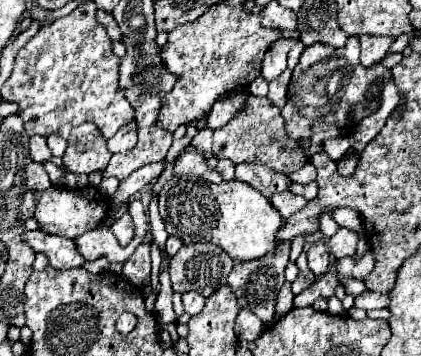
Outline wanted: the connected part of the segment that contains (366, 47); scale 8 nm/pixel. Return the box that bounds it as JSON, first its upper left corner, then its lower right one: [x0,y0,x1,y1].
[361,36,395,68]

